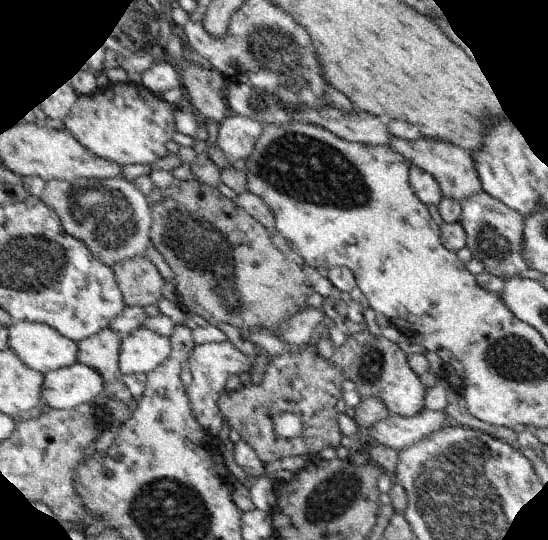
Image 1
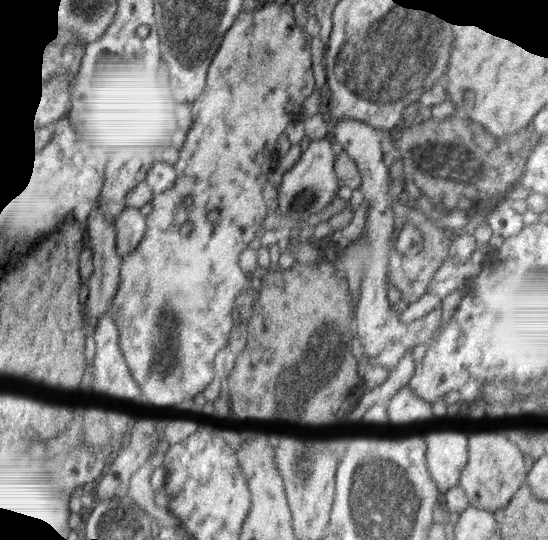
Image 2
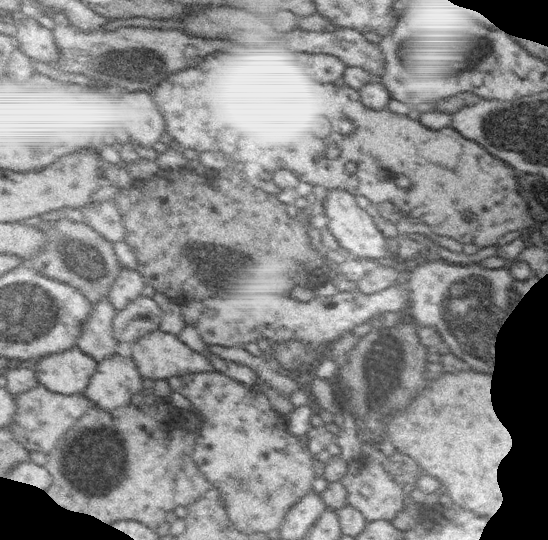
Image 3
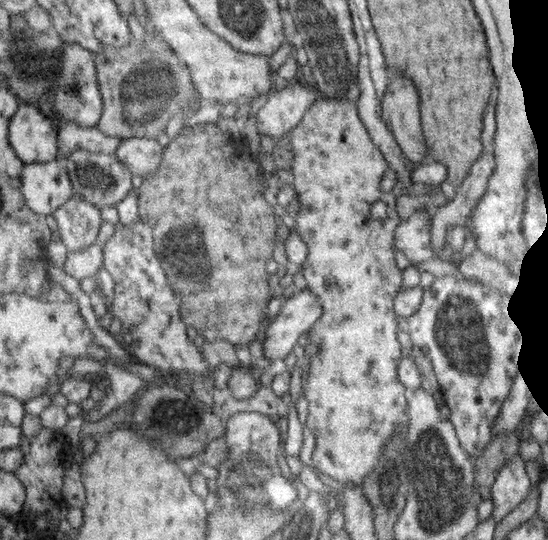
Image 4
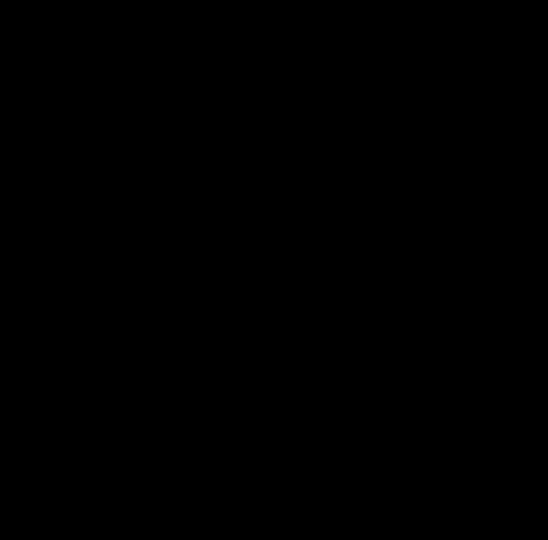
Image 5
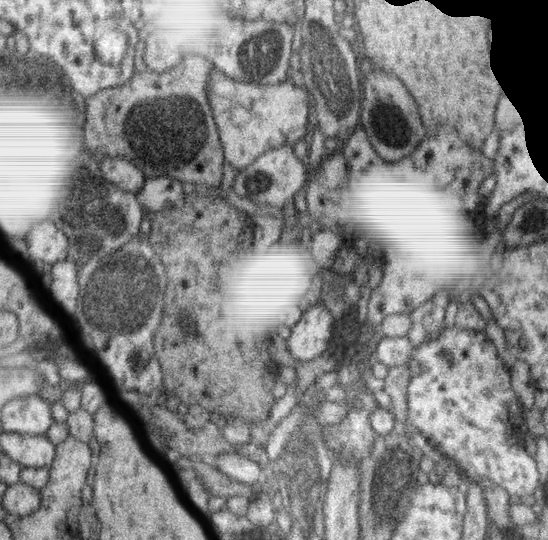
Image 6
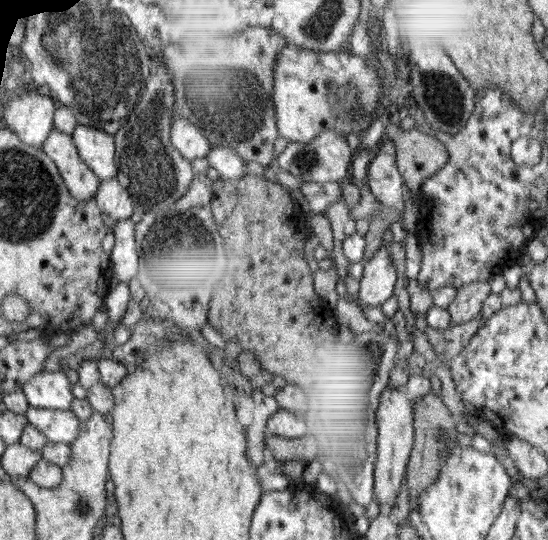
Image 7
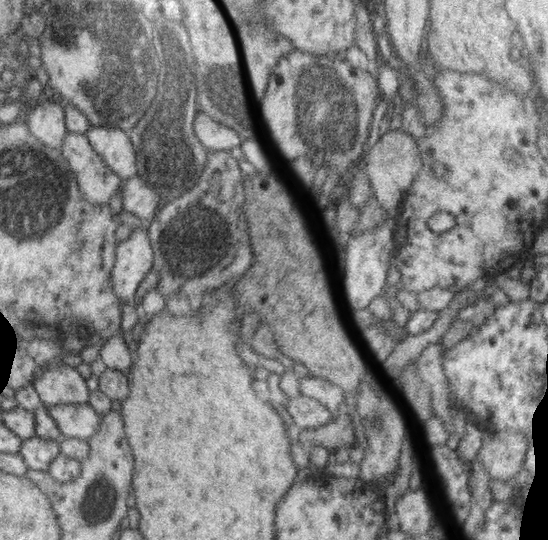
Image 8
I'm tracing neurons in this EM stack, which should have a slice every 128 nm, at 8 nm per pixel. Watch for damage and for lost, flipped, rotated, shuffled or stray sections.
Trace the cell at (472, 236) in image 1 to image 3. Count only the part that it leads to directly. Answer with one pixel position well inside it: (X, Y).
(347, 43)

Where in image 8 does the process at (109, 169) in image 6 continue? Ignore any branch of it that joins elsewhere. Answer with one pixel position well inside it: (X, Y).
(218, 138)

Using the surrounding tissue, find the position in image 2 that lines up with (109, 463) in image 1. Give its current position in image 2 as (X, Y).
(521, 397)

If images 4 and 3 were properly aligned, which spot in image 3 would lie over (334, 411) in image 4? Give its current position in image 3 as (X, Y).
(442, 203)

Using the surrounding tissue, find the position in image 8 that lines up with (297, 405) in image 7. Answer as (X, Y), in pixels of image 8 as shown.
(316, 396)

